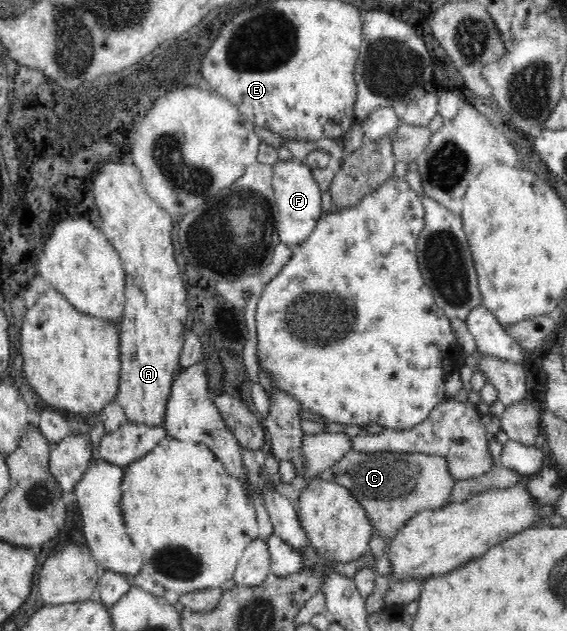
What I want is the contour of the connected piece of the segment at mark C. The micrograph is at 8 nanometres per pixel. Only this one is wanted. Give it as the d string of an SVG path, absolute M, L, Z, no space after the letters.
M350 450L324 470L322 478L347 488L366 511L373 530L384 539L393 537L418 511L435 509L451 502L456 483L448 471L446 459L430 451L380 451L369 454Z

